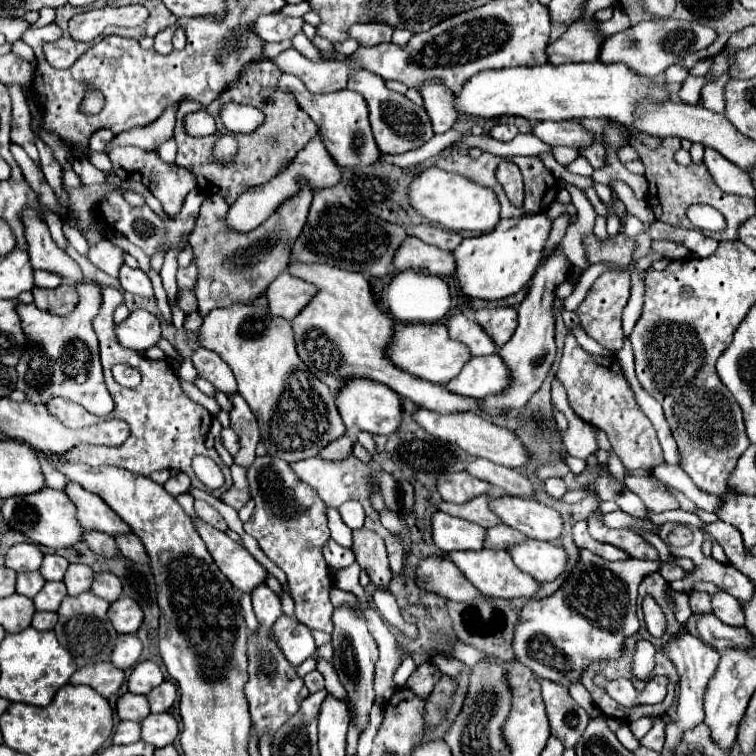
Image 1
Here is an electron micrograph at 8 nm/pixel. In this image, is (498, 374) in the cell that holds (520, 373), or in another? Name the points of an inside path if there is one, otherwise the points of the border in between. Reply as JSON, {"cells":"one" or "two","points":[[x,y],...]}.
{"cells":"two","points":[[478,399],[488,395],[496,395],[497,392],[502,392],[505,388],[509,387],[510,372],[498,353]]}

